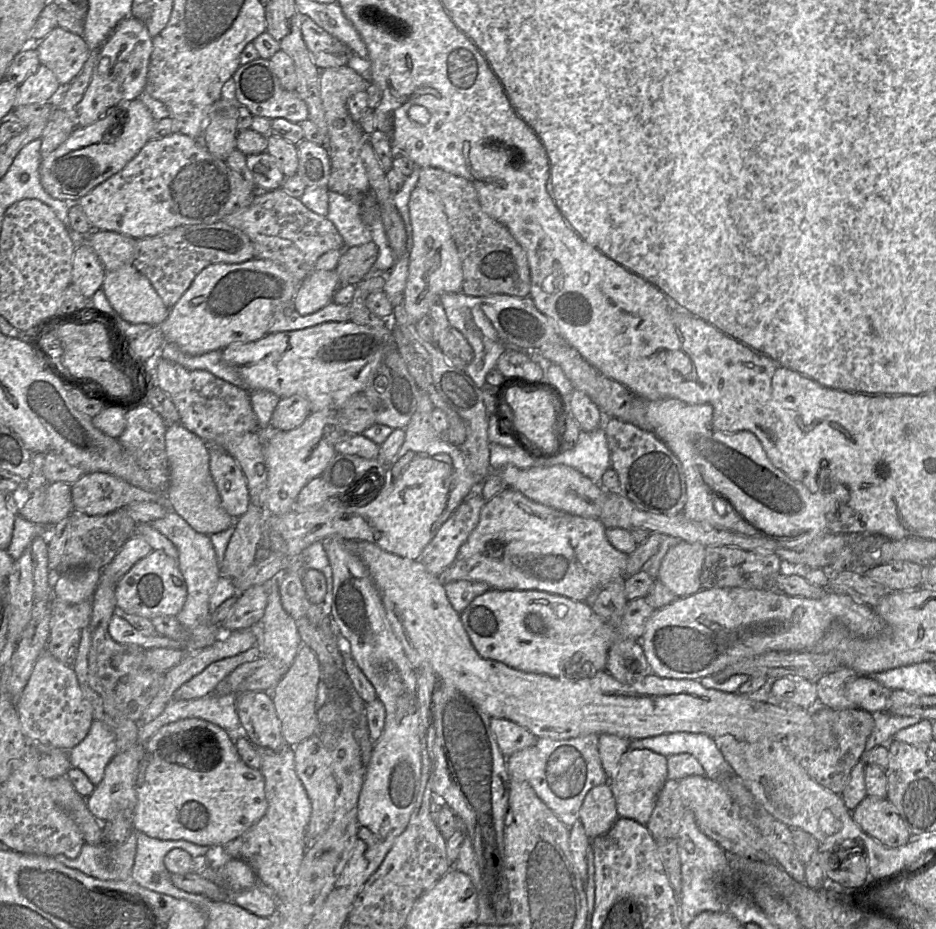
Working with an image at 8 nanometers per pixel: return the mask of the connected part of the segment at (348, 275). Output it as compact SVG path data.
M372 242L342 250L335 268L339 287L356 285L370 275L377 254L377 246Z

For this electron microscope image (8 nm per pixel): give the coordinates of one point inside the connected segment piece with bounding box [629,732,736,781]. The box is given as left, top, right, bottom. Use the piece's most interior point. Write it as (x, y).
(704, 748)

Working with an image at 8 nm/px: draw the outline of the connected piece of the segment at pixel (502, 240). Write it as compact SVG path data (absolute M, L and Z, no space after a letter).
M439 168L419 169L417 185L434 193L441 200L449 223L452 239L461 261L462 292L467 296L483 297L508 294L530 296L530 268L525 251L508 229L484 213L473 185L460 176Z

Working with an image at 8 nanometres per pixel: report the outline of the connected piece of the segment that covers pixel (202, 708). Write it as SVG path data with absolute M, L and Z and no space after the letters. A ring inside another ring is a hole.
M209 693L196 699L170 700L158 717L139 726L139 742L146 743L161 727L186 718L204 719L231 734L240 734L241 722L236 709L236 694Z

